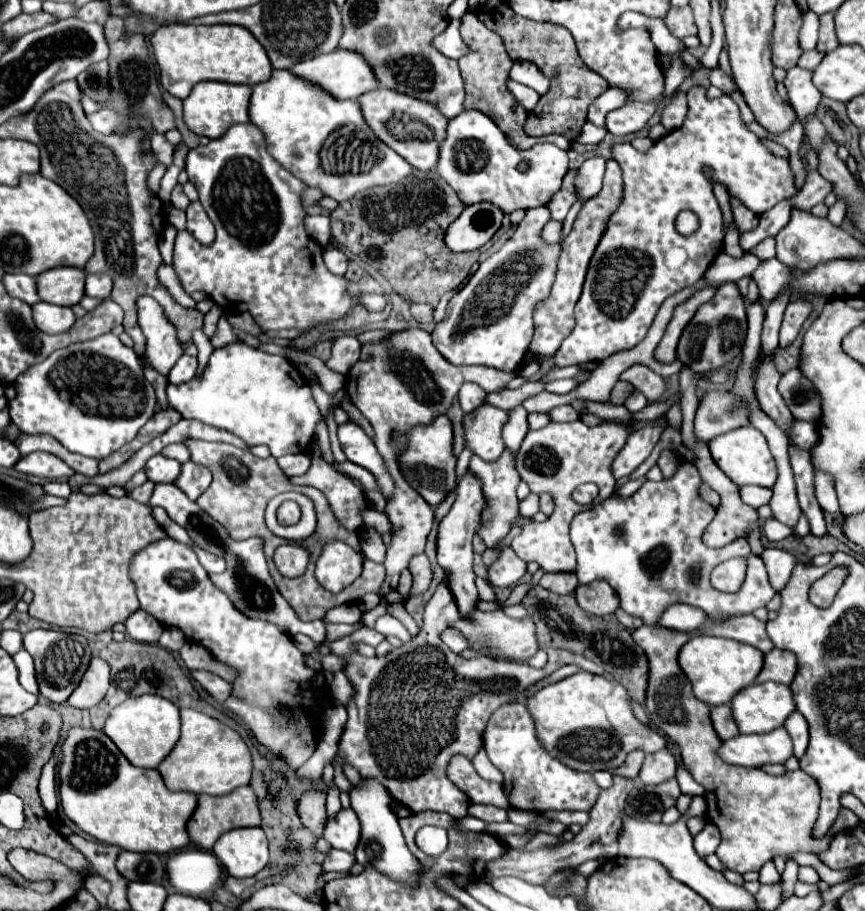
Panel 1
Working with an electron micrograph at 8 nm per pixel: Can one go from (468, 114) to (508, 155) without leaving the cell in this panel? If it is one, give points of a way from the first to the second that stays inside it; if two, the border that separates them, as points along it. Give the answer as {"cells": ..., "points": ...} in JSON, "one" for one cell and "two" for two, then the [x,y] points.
{"cells":"one","points":[[478,119]]}

